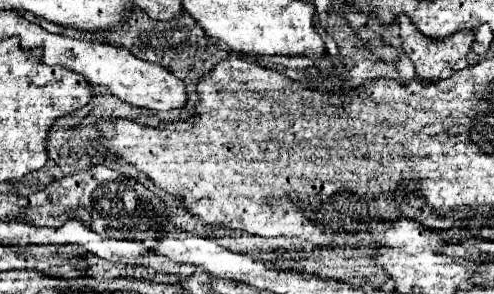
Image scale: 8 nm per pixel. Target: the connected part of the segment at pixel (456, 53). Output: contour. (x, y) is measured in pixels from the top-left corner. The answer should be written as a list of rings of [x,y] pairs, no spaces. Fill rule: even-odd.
[[[398,17],[402,49],[416,67],[422,81],[438,81],[442,71],[454,69],[454,65],[466,57],[474,41],[472,31],[456,31],[446,39],[430,39],[422,35],[416,25],[406,17]]]

